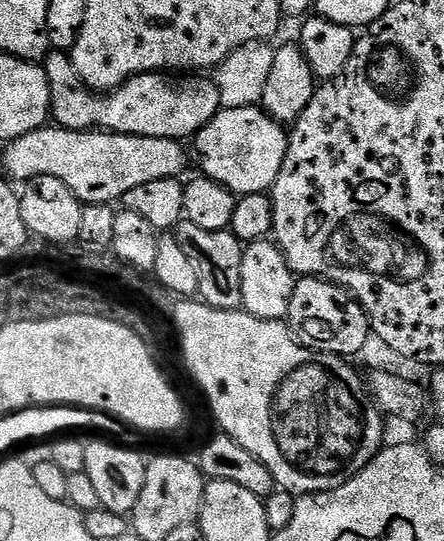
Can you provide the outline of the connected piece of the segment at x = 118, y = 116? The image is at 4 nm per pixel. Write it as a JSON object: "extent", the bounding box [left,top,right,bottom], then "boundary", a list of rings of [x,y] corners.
{"extent":[46,56,222,142],"boundary":[[[49,56],[46,68],[50,79],[51,120],[61,129],[100,130],[183,142],[184,137],[195,138],[222,108],[215,80],[209,78],[207,81],[204,77],[165,75],[160,71],[140,73],[107,95],[97,95],[74,71],[71,56]]]}

